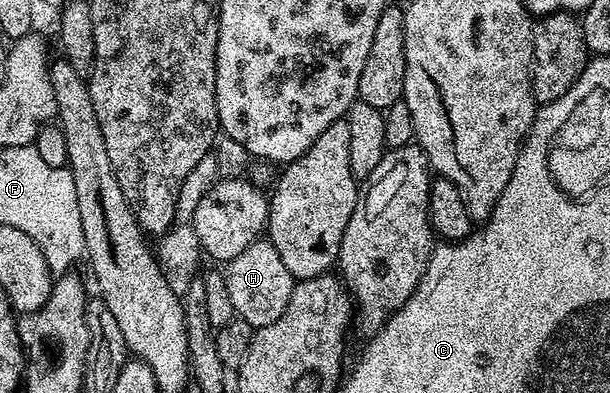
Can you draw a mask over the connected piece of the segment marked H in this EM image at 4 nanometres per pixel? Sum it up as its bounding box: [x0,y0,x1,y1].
[223,238,295,329]

